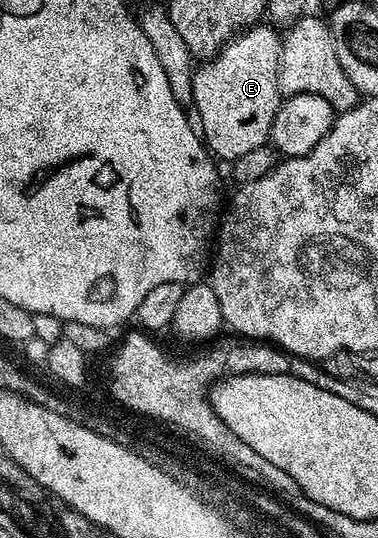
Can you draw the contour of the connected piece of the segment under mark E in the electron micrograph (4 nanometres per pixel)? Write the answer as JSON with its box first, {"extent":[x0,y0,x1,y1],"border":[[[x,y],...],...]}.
{"extent":[193,22,282,162],"border":[[[260,22],[233,36],[215,58],[201,63],[204,65],[193,71],[195,119],[208,151],[221,161],[231,162],[269,143],[274,114],[278,114],[282,99],[278,90],[281,43],[281,33],[275,27]]]}

